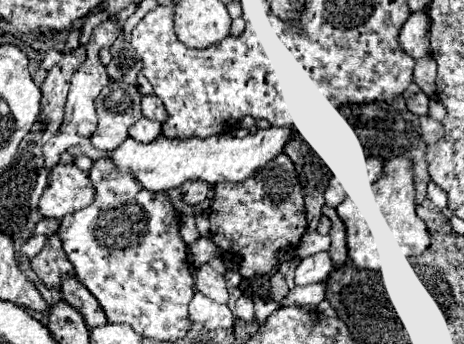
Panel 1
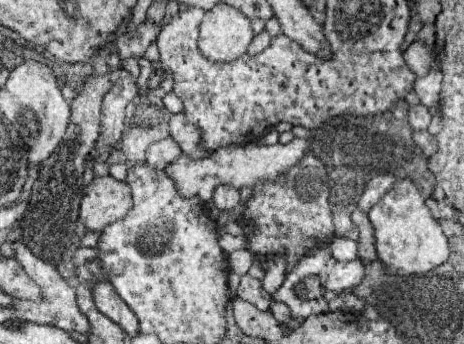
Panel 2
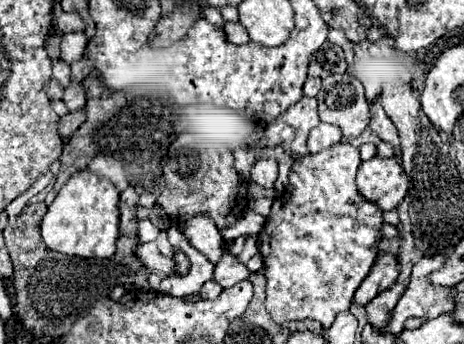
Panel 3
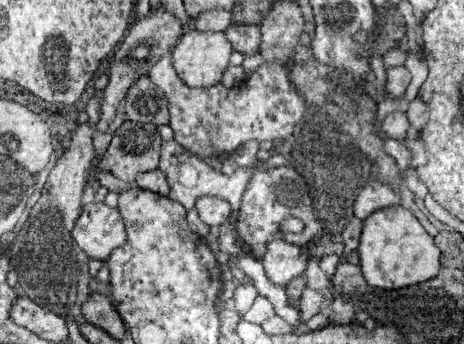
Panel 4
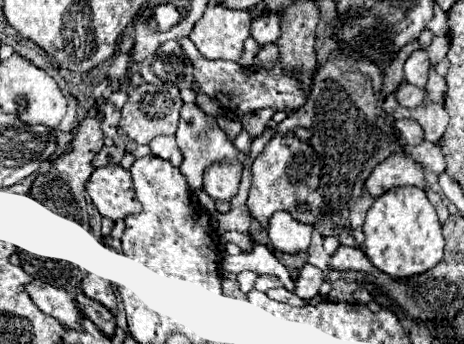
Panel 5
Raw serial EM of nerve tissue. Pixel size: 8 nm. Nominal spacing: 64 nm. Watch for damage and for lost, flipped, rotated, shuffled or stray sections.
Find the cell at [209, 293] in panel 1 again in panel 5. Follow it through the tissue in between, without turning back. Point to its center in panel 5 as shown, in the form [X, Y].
[266, 282]

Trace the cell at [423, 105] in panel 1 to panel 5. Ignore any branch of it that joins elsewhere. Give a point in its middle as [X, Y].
[409, 97]

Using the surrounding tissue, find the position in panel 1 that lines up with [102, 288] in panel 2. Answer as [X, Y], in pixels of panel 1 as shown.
[66, 275]

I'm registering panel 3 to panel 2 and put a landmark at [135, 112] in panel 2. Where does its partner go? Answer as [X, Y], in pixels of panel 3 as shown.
[353, 92]

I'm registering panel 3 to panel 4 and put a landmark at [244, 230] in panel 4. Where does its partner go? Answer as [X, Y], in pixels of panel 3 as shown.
[237, 192]

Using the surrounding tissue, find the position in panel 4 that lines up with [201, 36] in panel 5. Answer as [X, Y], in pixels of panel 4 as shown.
[182, 64]

